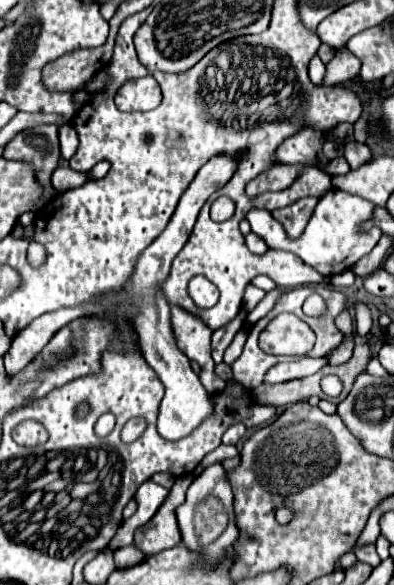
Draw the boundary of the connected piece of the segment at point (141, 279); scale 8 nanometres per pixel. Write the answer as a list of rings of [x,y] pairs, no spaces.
[[[217,156],[217,158],[211,158],[197,172],[195,180],[183,192],[183,196],[181,196],[181,200],[179,200],[179,204],[177,204],[167,228],[139,256],[127,290],[123,294],[117,294],[115,298],[103,300],[107,306],[113,304],[113,302],[135,304],[137,306],[137,314],[133,316],[133,326],[135,326],[135,332],[139,336],[139,344],[141,344],[143,356],[145,356],[147,364],[157,372],[157,376],[161,378],[161,382],[165,386],[165,396],[163,396],[161,406],[159,406],[157,432],[167,440],[179,440],[179,438],[191,434],[213,412],[213,404],[209,400],[211,398],[209,392],[199,382],[199,376],[191,370],[191,364],[189,364],[187,356],[183,356],[183,352],[179,352],[179,348],[175,348],[175,338],[171,336],[169,308],[167,308],[167,300],[165,300],[163,292],[161,292],[161,284],[163,284],[163,280],[167,278],[167,274],[170,272],[173,258],[185,246],[185,242],[187,242],[187,238],[189,238],[189,234],[193,230],[193,224],[197,220],[199,210],[203,208],[203,204],[207,202],[207,198],[215,190],[219,190],[219,188],[223,188],[227,184],[227,180],[233,176],[235,164],[237,162],[235,162],[233,156]]]

